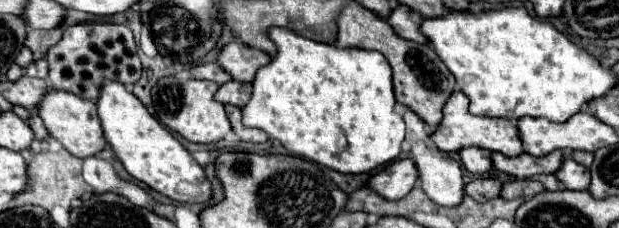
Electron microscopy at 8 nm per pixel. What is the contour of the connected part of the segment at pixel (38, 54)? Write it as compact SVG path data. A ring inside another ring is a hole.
M27 26L27 38L25 38L25 46L33 52L33 60L41 60L45 58L47 50L51 46L55 46L63 36L61 28L53 28L53 30L33 30Z

